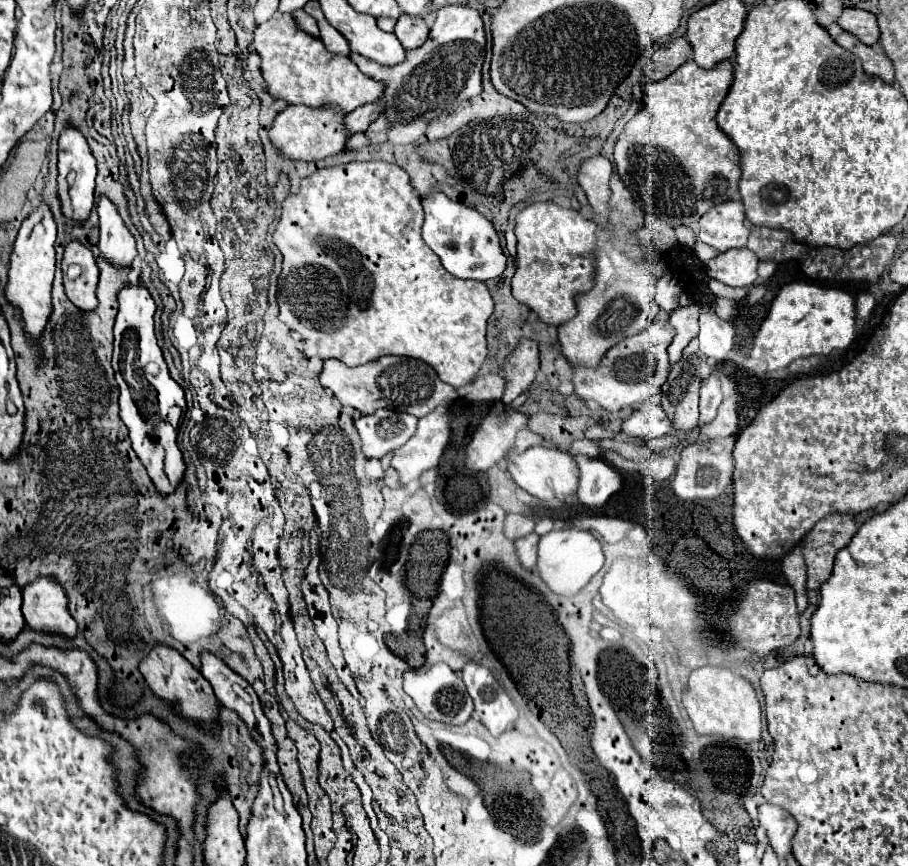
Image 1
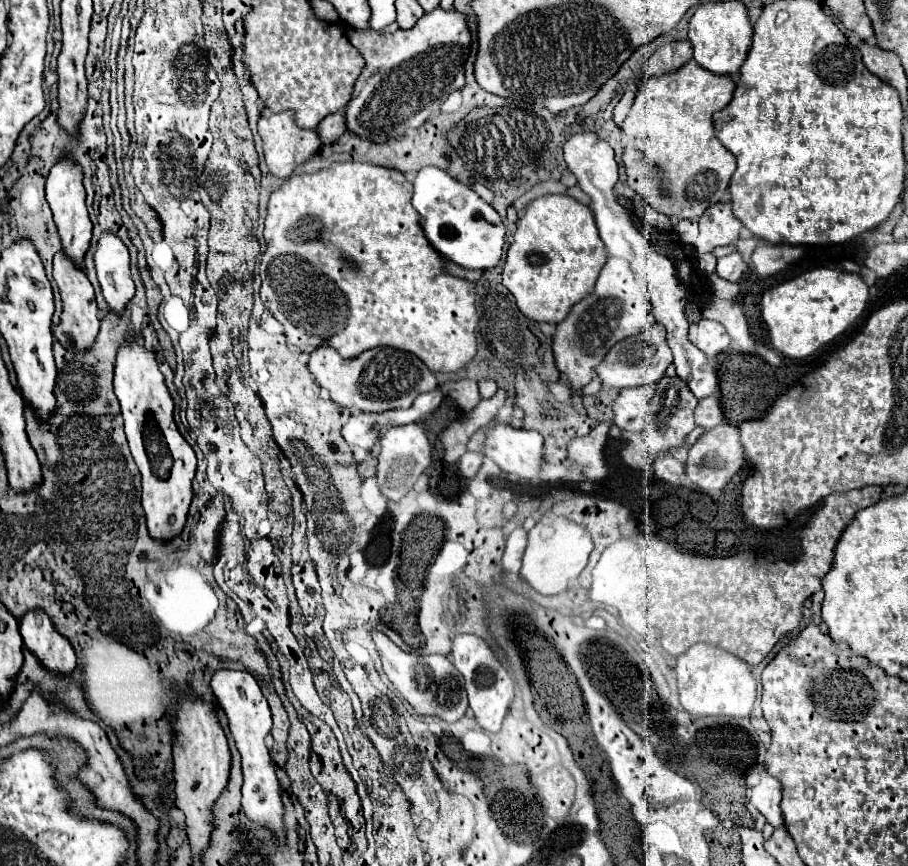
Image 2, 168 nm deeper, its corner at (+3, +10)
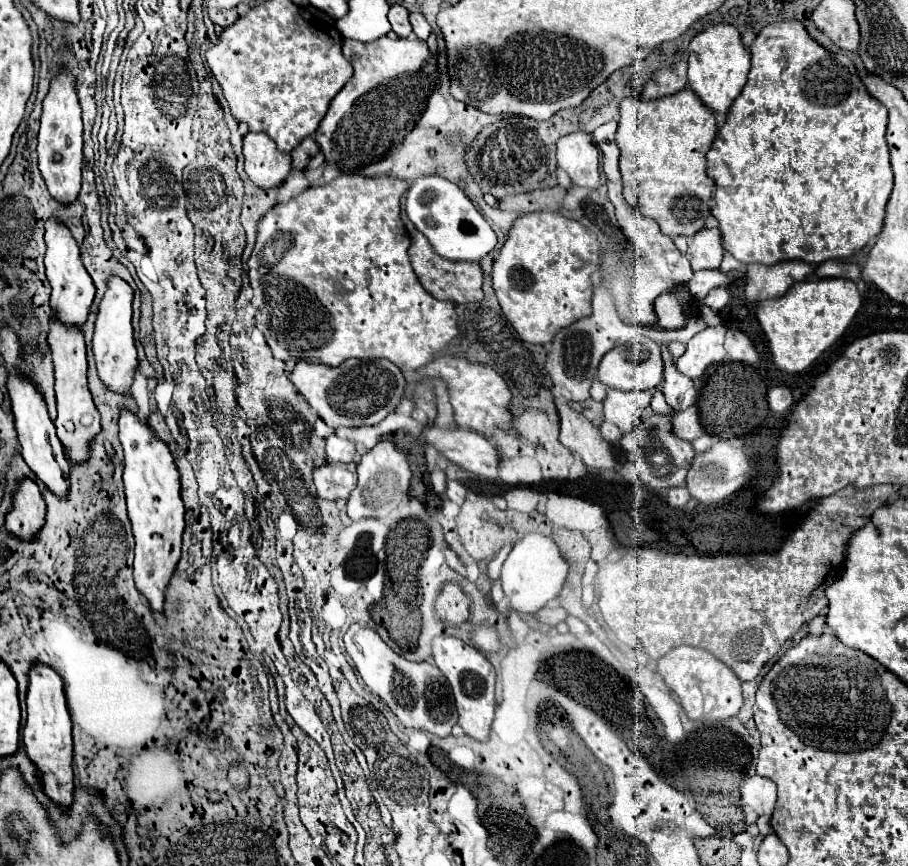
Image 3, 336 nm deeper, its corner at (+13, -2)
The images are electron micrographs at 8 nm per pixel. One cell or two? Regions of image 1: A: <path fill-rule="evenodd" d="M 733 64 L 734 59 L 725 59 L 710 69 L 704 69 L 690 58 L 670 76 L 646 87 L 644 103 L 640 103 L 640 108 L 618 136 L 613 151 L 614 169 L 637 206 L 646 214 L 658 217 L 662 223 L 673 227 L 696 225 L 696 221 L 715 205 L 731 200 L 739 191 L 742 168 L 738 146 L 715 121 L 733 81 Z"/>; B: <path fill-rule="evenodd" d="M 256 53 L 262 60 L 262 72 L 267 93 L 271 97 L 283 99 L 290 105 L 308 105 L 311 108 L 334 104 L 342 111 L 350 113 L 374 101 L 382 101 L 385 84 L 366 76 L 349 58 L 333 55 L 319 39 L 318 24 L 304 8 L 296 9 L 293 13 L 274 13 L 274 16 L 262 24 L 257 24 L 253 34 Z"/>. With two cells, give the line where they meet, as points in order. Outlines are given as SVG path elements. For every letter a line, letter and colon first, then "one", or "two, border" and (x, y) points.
A: one
B: two, border (291, 13), (295, 24), (300, 29), (318, 38)

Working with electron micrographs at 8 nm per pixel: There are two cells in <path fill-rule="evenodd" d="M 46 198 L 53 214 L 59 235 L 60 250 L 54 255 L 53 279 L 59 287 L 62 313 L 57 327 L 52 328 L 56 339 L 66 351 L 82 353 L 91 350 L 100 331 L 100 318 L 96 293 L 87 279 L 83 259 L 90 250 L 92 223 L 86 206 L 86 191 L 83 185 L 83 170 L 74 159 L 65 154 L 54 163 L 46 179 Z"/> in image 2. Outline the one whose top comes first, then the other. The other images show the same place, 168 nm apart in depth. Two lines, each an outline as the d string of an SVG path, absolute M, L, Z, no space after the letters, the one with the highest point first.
M65 154L54 163L46 179L46 198L53 214L53 220L59 235L60 251L71 260L75 268L85 269L83 259L90 250L92 223L86 206L86 191L83 185L83 170L74 159Z
M58 251L54 255L53 261L53 279L59 287L60 298L62 302L62 313L57 327L52 328L54 339L56 339L66 351L72 353L82 353L91 350L96 343L96 338L100 331L100 318L98 305L96 302L96 293L87 279L84 271L75 268L70 259L67 259L63 251Z

